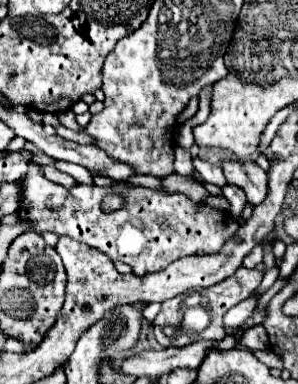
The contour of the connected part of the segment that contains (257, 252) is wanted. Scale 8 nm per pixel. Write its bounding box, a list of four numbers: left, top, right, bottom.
[243,244,263,268]

